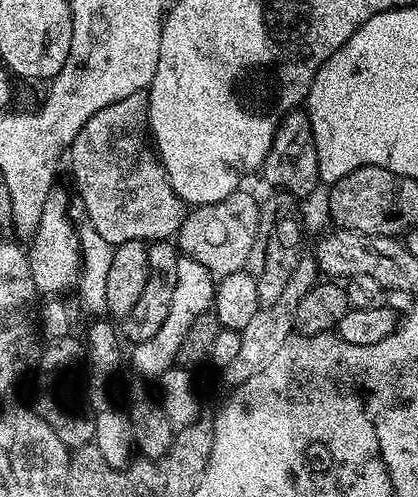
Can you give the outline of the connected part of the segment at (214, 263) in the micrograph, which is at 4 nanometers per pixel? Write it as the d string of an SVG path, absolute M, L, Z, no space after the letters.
M243 191L231 192L229 198L221 198L221 202L192 207L184 215L177 233L178 251L193 258L193 262L201 262L201 266L205 266L205 270L216 278L237 274L248 267L250 250L259 226L260 201Z

